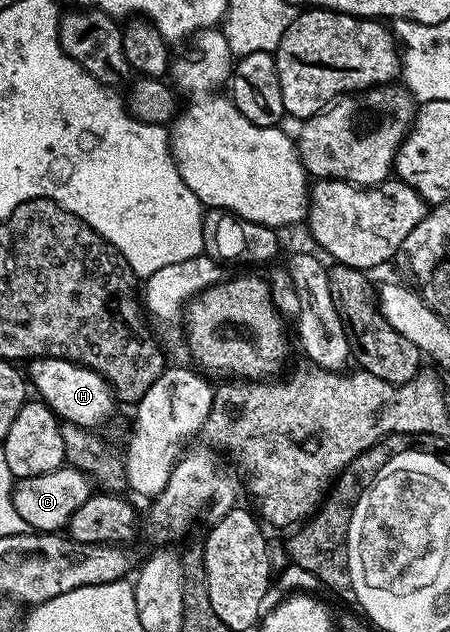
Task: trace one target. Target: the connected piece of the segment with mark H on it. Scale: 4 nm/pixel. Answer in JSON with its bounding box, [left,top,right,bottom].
[25,358,117,428]

